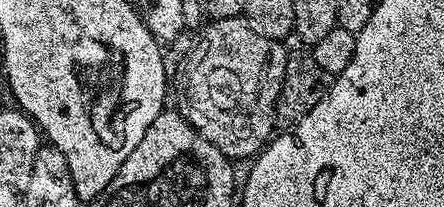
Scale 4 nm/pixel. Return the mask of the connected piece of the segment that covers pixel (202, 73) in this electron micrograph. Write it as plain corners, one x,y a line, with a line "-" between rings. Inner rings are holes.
245,18
210,19
207,24
199,33
198,40
191,45
190,52
183,57
178,72
175,75
173,72
172,95
173,98
174,95
178,98
176,109
198,130
199,135
208,137
208,141
212,141
220,153
232,161
250,161
275,134
274,123
276,124
280,85
284,81
288,51
287,48
282,48
285,46
279,40
256,33
256,29
252,29

